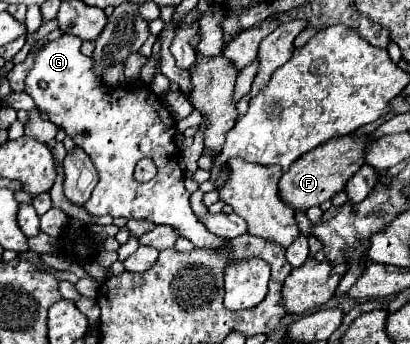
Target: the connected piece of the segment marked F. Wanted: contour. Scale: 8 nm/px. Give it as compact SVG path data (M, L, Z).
M347 136L347 138L331 138L331 142L325 142L323 146L317 146L315 150L303 154L299 160L293 162L291 170L287 170L281 176L279 192L281 198L293 206L295 210L307 210L311 206L321 206L325 200L331 200L337 192L341 192L347 184L347 180L363 166L363 154L365 146L369 146L369 136Z

